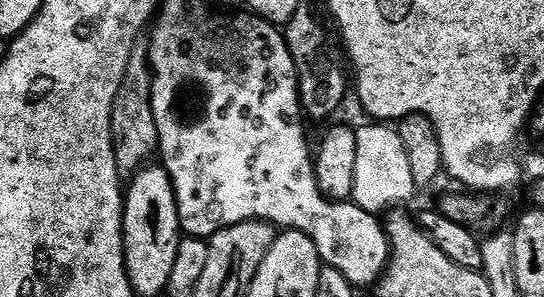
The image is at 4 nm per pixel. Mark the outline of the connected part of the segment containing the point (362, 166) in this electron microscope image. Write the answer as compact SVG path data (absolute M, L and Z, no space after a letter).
M367 122L367 125L356 131L357 138L357 174L353 174L353 203L361 206L361 210L376 214L386 213L388 210L398 209L411 195L417 192L413 182L413 174L409 167L409 158L405 155L405 146L401 146L401 138L394 127L383 122Z

